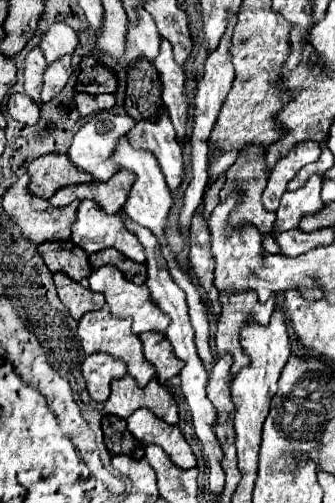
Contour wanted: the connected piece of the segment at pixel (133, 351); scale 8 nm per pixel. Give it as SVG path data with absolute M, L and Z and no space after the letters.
M99 309L99 311L91 311L85 313L79 319L79 339L81 339L81 347L85 351L85 355L93 355L93 353L107 353L119 361L123 361L127 365L127 373L137 381L137 385L143 389L149 379L153 377L153 369L151 365L147 365L145 357L143 357L143 349L141 343L137 341L139 337L135 333L131 333L131 321L127 319L115 319L111 317L111 313L107 313L107 309Z

